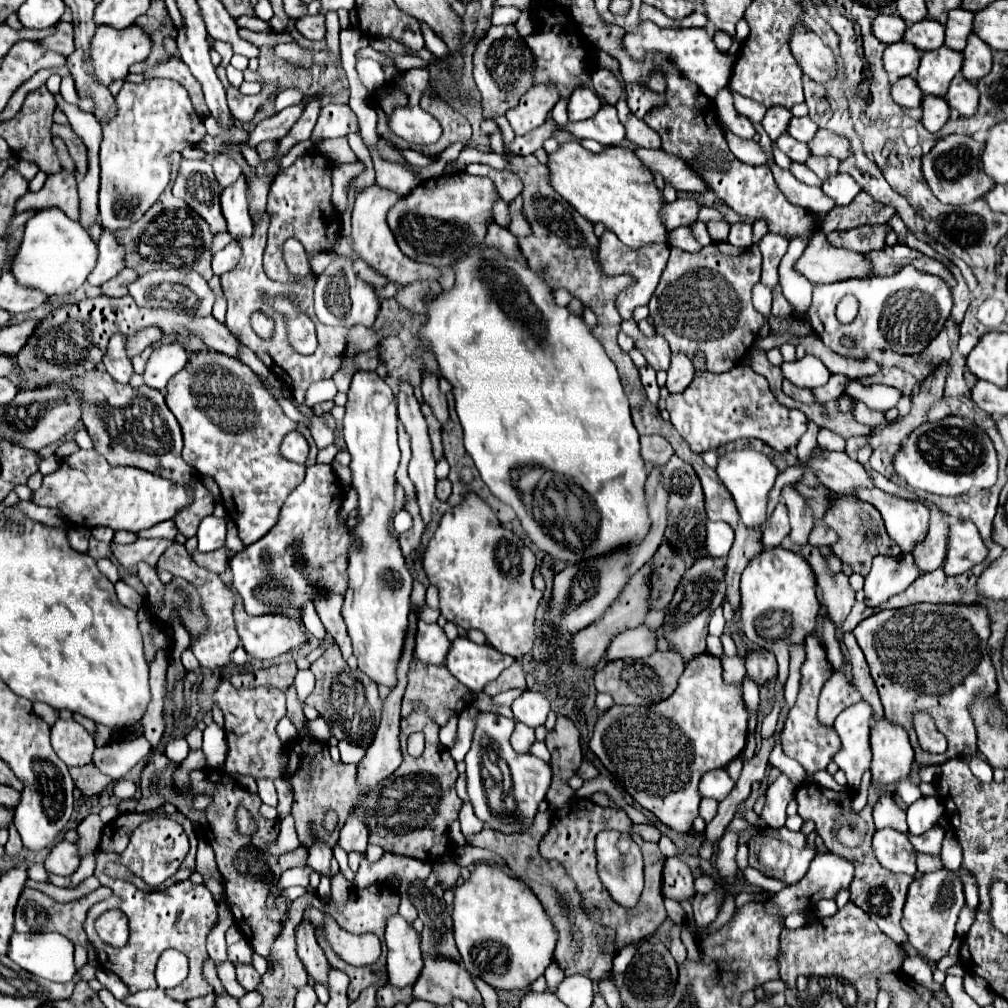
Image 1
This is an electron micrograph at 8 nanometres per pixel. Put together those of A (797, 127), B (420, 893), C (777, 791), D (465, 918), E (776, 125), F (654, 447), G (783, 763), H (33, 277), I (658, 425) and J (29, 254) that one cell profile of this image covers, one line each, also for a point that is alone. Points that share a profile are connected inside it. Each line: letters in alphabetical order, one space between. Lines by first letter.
A
B
C
D
E
F
G
H J
I

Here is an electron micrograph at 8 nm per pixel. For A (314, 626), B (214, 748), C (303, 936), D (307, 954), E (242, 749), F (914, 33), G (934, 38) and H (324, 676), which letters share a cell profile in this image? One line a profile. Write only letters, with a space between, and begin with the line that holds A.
A
B
C D
E
F G
H

